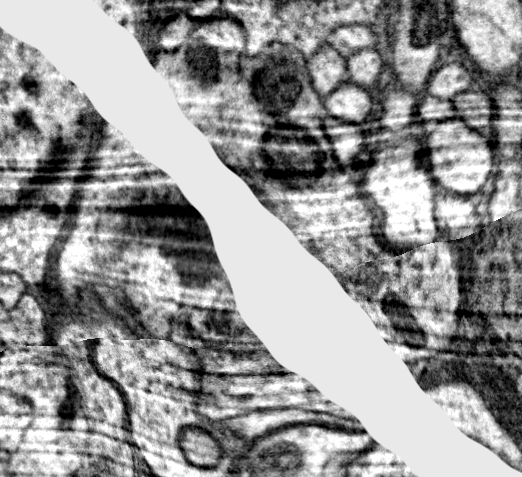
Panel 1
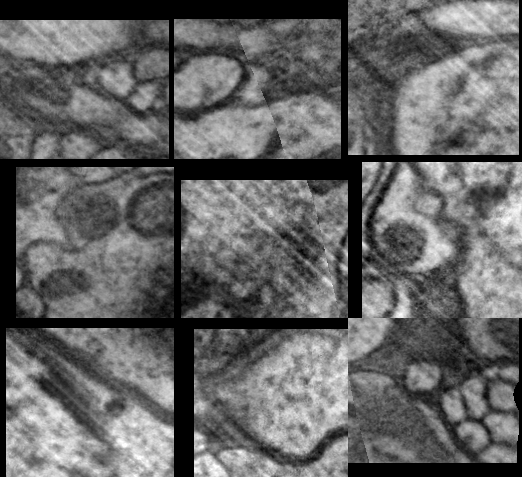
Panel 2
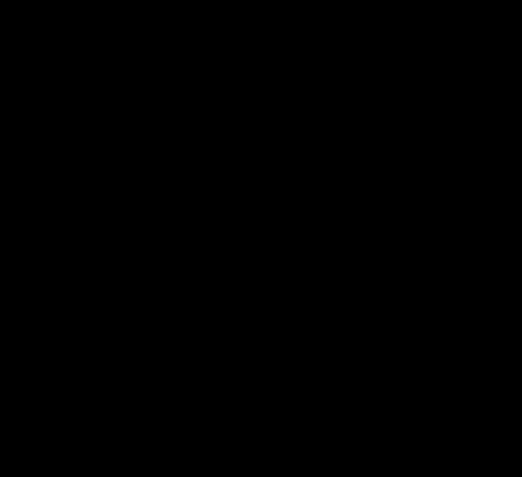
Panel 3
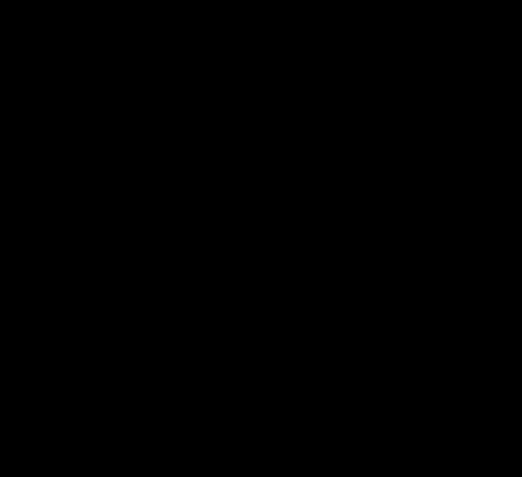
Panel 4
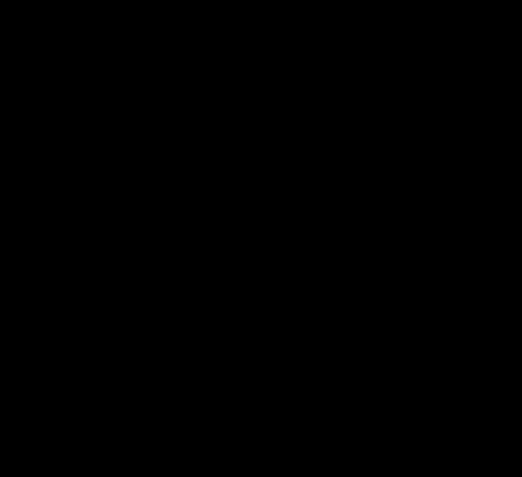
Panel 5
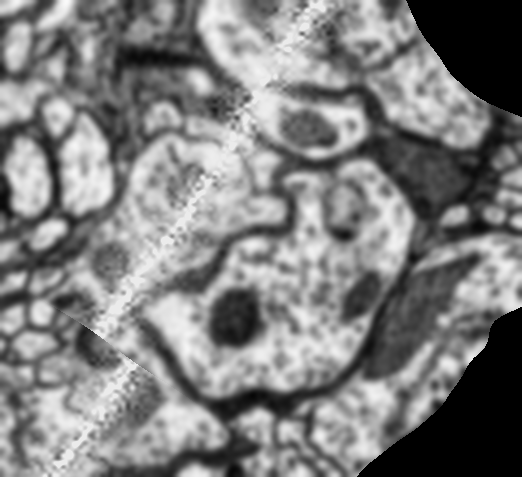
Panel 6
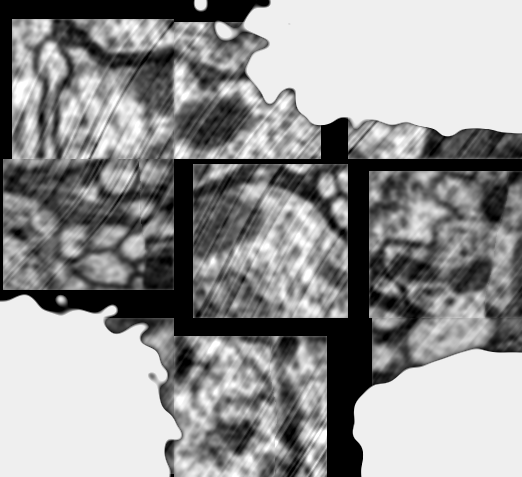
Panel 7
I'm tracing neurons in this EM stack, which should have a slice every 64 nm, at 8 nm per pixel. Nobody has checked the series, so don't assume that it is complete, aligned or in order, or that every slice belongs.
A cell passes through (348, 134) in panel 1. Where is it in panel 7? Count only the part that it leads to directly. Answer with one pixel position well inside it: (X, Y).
(169, 224)

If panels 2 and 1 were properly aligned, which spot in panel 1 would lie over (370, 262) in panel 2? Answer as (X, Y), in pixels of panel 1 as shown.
(241, 439)

